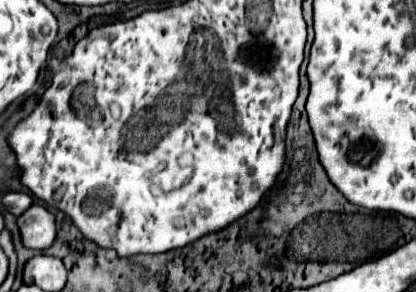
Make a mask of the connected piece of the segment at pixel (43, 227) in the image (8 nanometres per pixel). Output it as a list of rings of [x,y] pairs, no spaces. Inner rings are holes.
[[[32,205],[28,211],[22,213],[22,217],[16,219],[16,223],[18,223],[20,239],[24,247],[42,251],[54,243],[54,237],[56,237],[54,215],[46,207]]]

